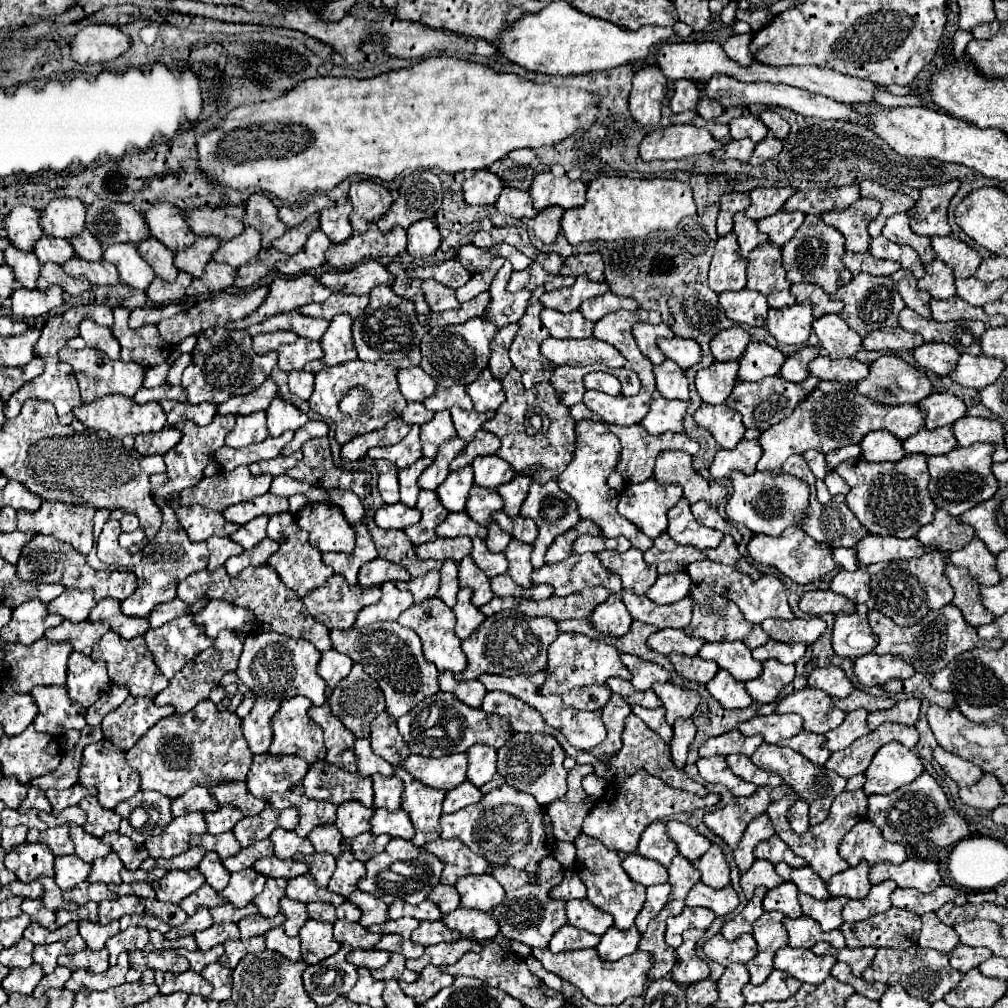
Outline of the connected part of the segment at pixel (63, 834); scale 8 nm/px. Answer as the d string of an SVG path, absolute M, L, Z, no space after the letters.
M68 826L48 828L44 832L40 832L40 830L28 830L28 838L26 840L28 842L44 842L44 844L48 844L50 850L54 852L54 856L64 856L64 854L72 854L74 852Z

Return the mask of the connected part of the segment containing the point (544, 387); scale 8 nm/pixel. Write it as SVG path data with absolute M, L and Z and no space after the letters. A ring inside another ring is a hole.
M512 368L504 380L502 380L504 392L506 392L506 402L496 410L494 418L484 422L484 430L494 432L500 440L502 446L498 448L496 456L504 458L516 472L522 472L526 466L540 466L540 470L532 476L532 480L538 482L548 482L548 480L556 480L564 468L570 464L572 454L576 450L576 432L574 432L574 418L570 416L568 406L564 406L556 394L550 382L542 382L540 386L532 386L530 390L524 388L524 384L520 382L520 372L516 368ZM534 406L540 406L548 418L550 418L550 428L546 434L536 434L536 436L528 436L526 428L524 428L524 420L526 416L534 410Z

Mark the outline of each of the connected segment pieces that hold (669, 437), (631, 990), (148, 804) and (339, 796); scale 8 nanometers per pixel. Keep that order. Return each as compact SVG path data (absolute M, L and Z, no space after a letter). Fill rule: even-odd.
M608 424L608 428L622 442L622 454L620 454L620 461L616 470L619 474L622 474L622 478L629 484L640 484L640 482L652 478L656 456L660 452L664 452L664 450L684 450L684 452L688 452L692 456L698 452L698 442L692 440L692 438L688 438L688 434L664 432L660 436L652 436L640 424L636 424L636 426L612 426L612 424Z
M540 948L540 950L532 950L532 956L538 958L542 962L542 966L548 972L558 974L560 978L564 978L566 982L574 984L590 1002L594 1004L620 1004L630 996L642 996L650 978L648 978L648 970L652 968L654 960L648 952L634 952L630 956L624 956L616 962L608 962L602 960L596 952L596 948L588 948L588 950L566 950L560 954L550 952L548 948Z
M138 790L132 798L120 802L120 806L116 806L114 810L122 816L122 824L120 824L120 834L132 838L136 844L144 844L150 836L160 834L170 822L172 822L172 810L170 810L170 802L164 794L160 792L144 792ZM136 810L144 810L146 812L146 822L142 826L132 826L130 818Z
M320 760L310 766L304 778L304 790L308 798L332 802L332 804L358 800L366 808L372 808L372 800L374 800L370 778L364 778L360 774L346 774L346 770L340 770L326 760Z

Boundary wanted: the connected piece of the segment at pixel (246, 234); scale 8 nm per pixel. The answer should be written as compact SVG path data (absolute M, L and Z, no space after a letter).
M244 228L244 232L238 234L236 238L228 242L220 242L220 250L216 250L212 258L216 262L224 262L234 268L240 268L242 264L252 260L260 252L260 248L262 248L260 232L256 228Z

